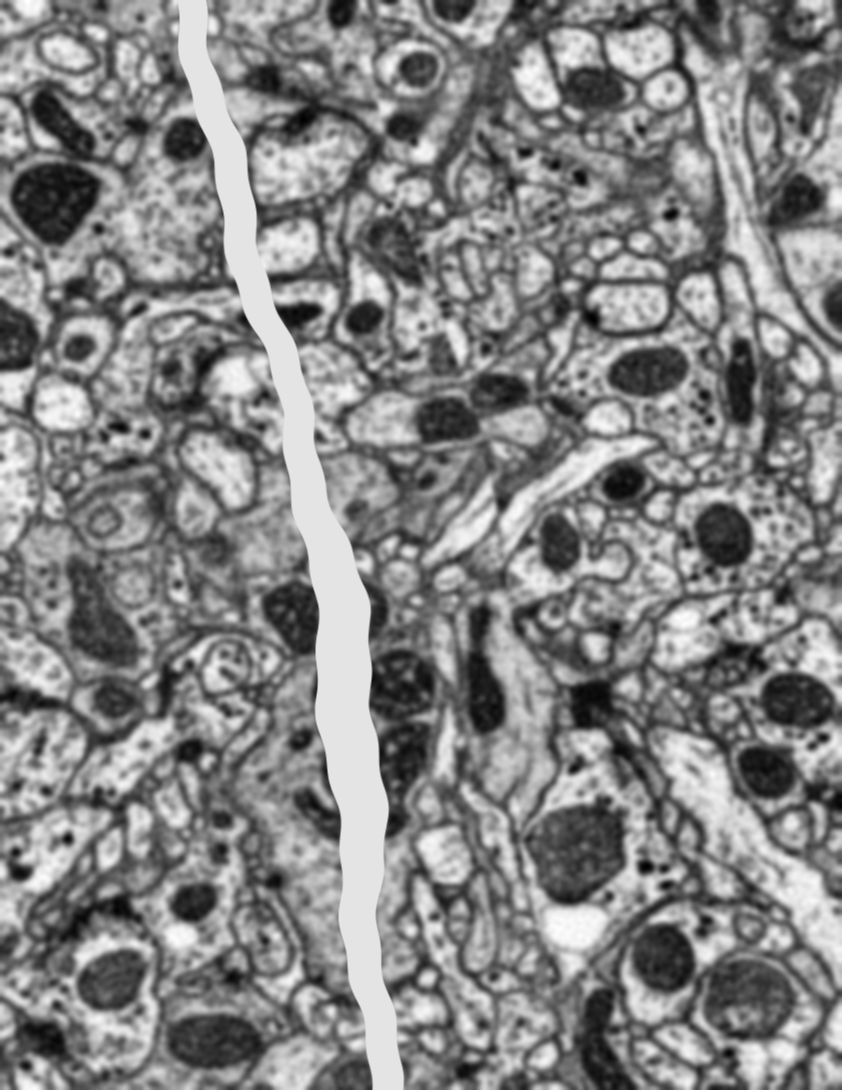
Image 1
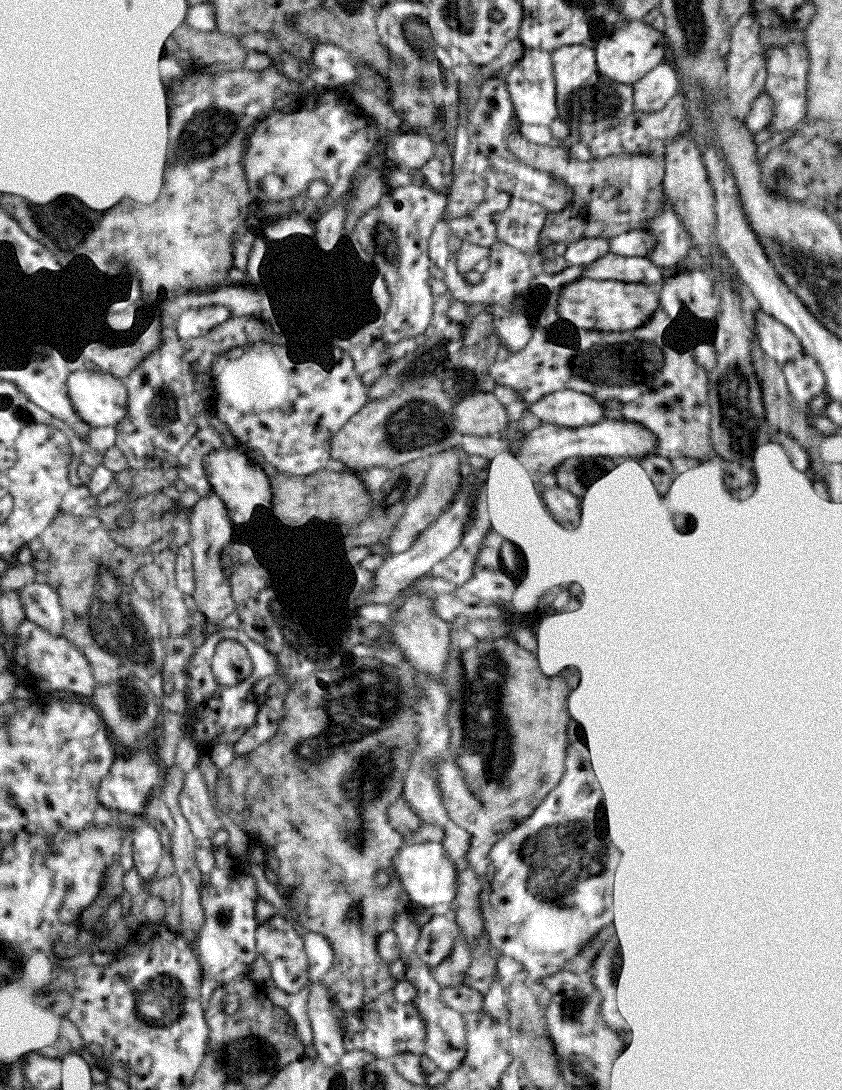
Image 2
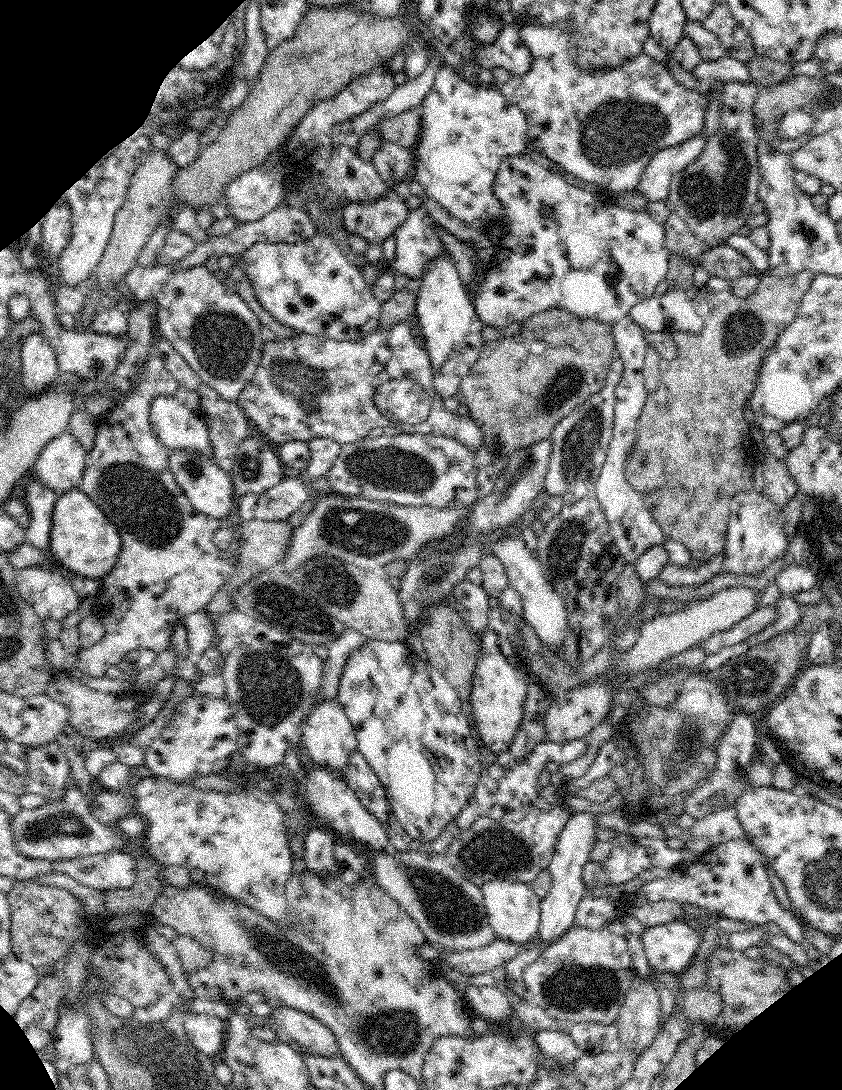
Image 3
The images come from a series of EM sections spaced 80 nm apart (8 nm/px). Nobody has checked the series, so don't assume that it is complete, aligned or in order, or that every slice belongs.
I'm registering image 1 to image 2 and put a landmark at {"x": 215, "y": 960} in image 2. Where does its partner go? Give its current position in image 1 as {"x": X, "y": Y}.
{"x": 181, "y": 945}

